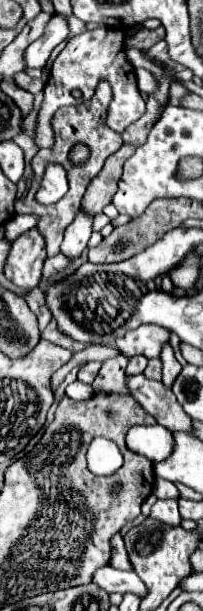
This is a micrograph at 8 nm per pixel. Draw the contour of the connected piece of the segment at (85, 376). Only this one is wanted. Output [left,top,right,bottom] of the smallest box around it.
[78,362,102,384]

